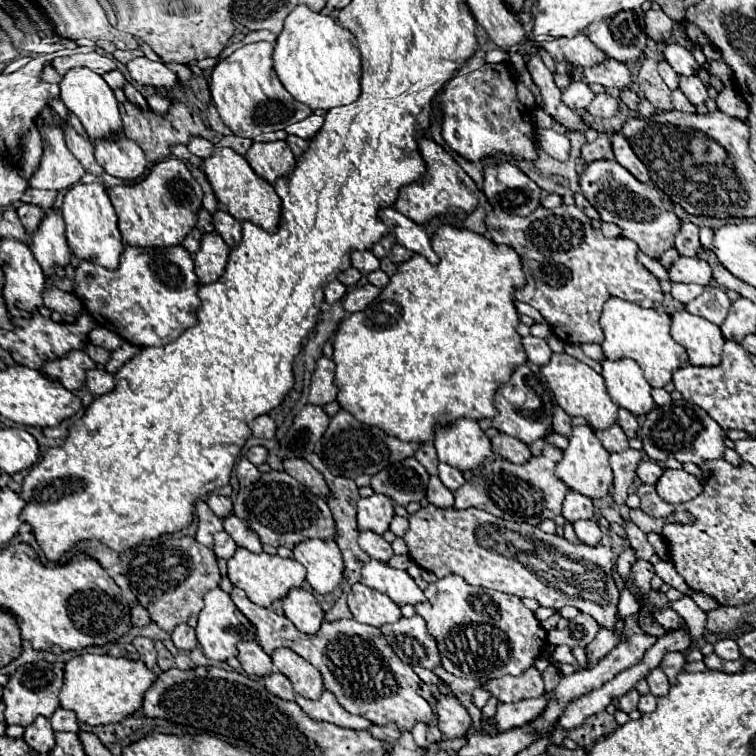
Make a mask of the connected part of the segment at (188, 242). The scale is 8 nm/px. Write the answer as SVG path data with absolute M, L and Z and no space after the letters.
M194 228L186 238L184 238L184 242L182 242L182 246L188 250L188 252L196 252L198 248L200 248L200 240L202 240L202 232L198 230L198 228Z

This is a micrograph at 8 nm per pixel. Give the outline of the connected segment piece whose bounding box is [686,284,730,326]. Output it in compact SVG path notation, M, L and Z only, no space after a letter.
M708 284L706 290L698 298L694 298L692 302L686 304L686 310L692 314L698 314L698 316L704 316L706 320L720 326L724 322L724 318L728 316L730 298L718 286Z

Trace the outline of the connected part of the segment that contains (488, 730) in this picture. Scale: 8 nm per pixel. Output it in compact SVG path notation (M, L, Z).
M544 694L540 698L520 700L514 704L498 704L498 710L496 710L492 722L486 716L482 716L480 734L500 734L504 730L524 726L524 724L532 722L546 708L548 700L550 700L550 694Z

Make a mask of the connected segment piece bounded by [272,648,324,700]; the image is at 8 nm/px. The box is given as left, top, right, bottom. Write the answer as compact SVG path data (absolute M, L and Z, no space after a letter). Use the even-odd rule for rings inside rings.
M288 648L274 650L272 662L292 682L296 694L316 700L324 692L324 682L320 678L320 672L308 660L300 658L294 650Z

